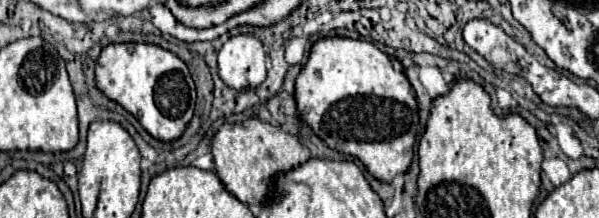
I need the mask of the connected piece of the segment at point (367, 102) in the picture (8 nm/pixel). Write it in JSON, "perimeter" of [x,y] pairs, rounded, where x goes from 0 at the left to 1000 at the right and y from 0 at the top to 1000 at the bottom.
{"perimeter":[[[534,174],[518,229],[514,284],[504,303],[494,358],[494,495],[497,541],[508,550],[531,633],[538,633],[554,688],[581,716],[594,716],[611,780],[638,826],[654,835],[661,798],[674,798],[688,752],[691,596],[698,569],[698,477],[688,440],[688,394],[671,330],[661,330],[641,239],[621,193],[588,174]]]}

